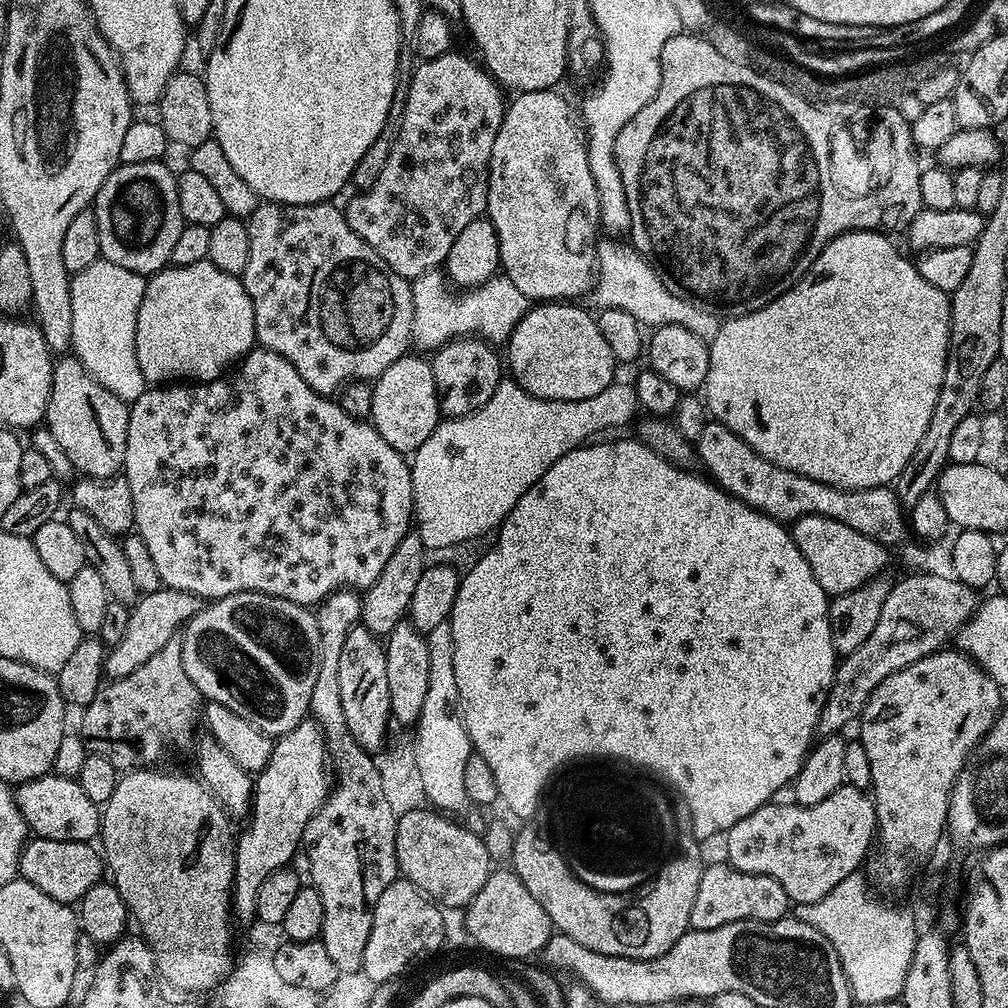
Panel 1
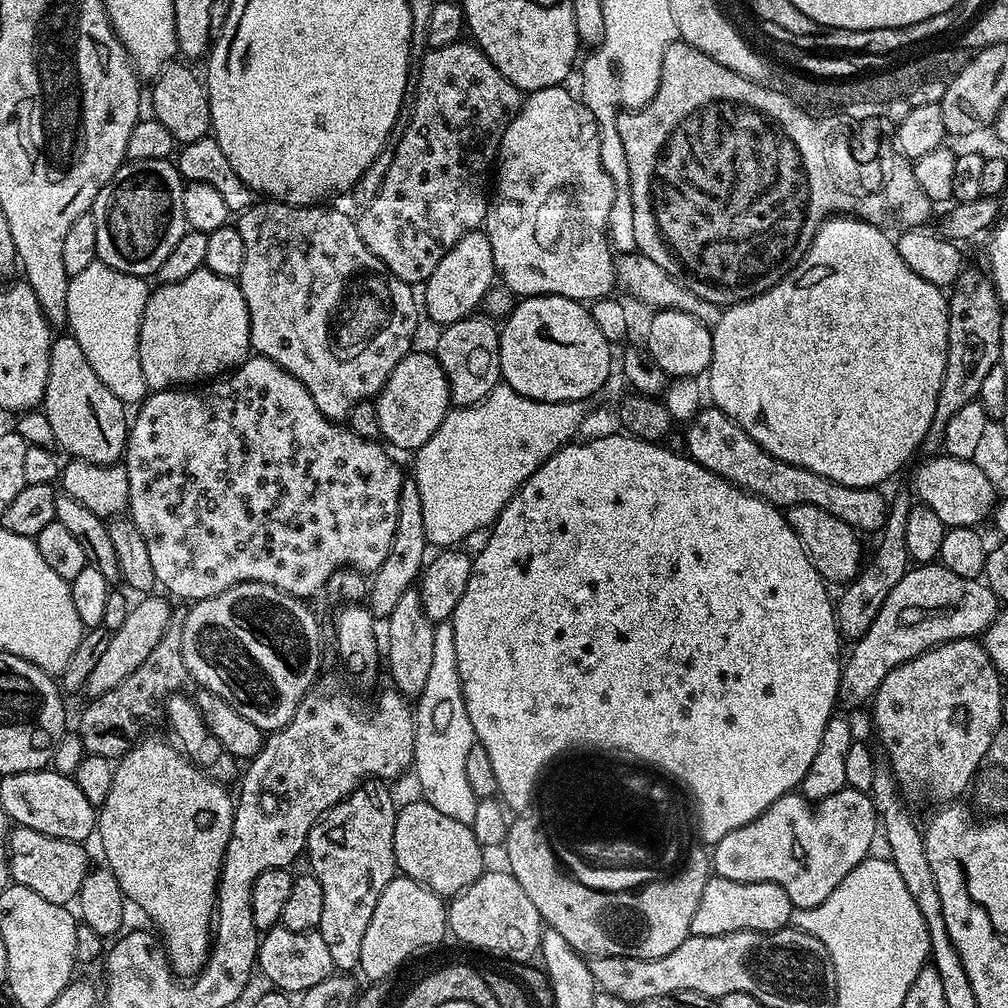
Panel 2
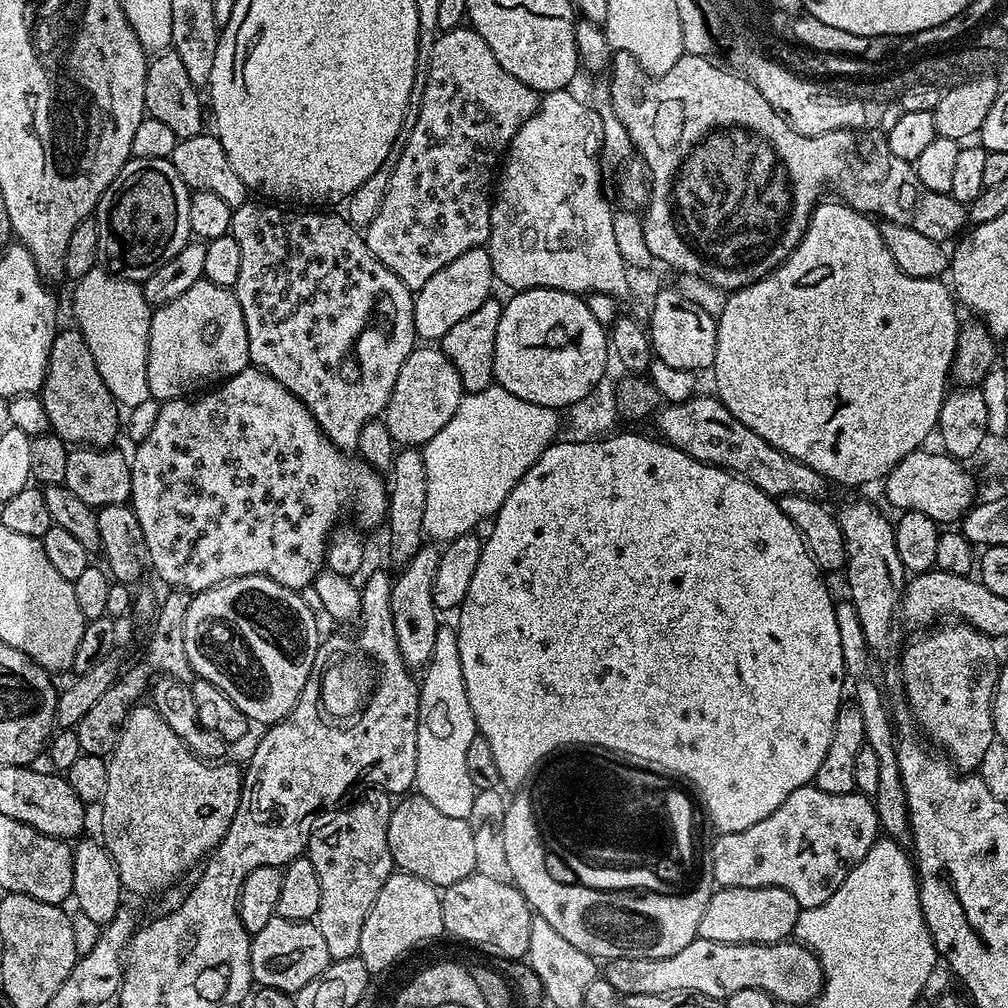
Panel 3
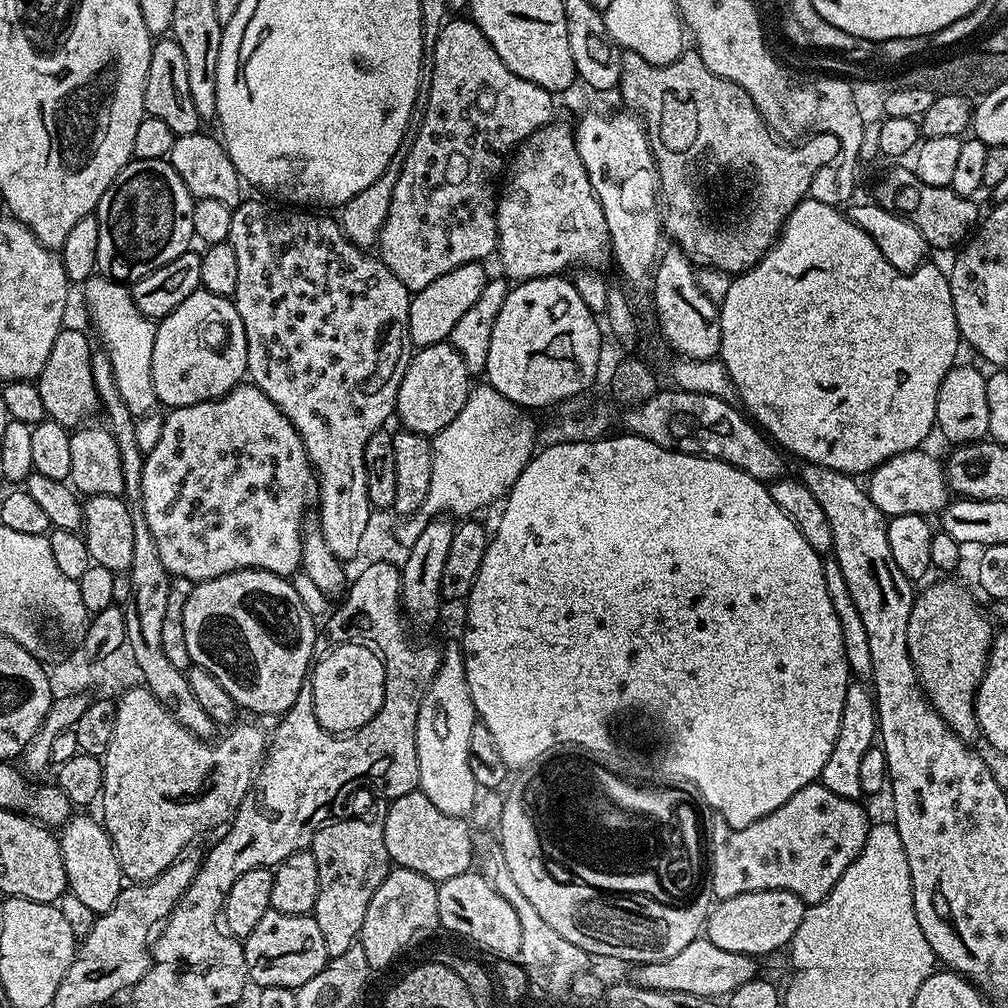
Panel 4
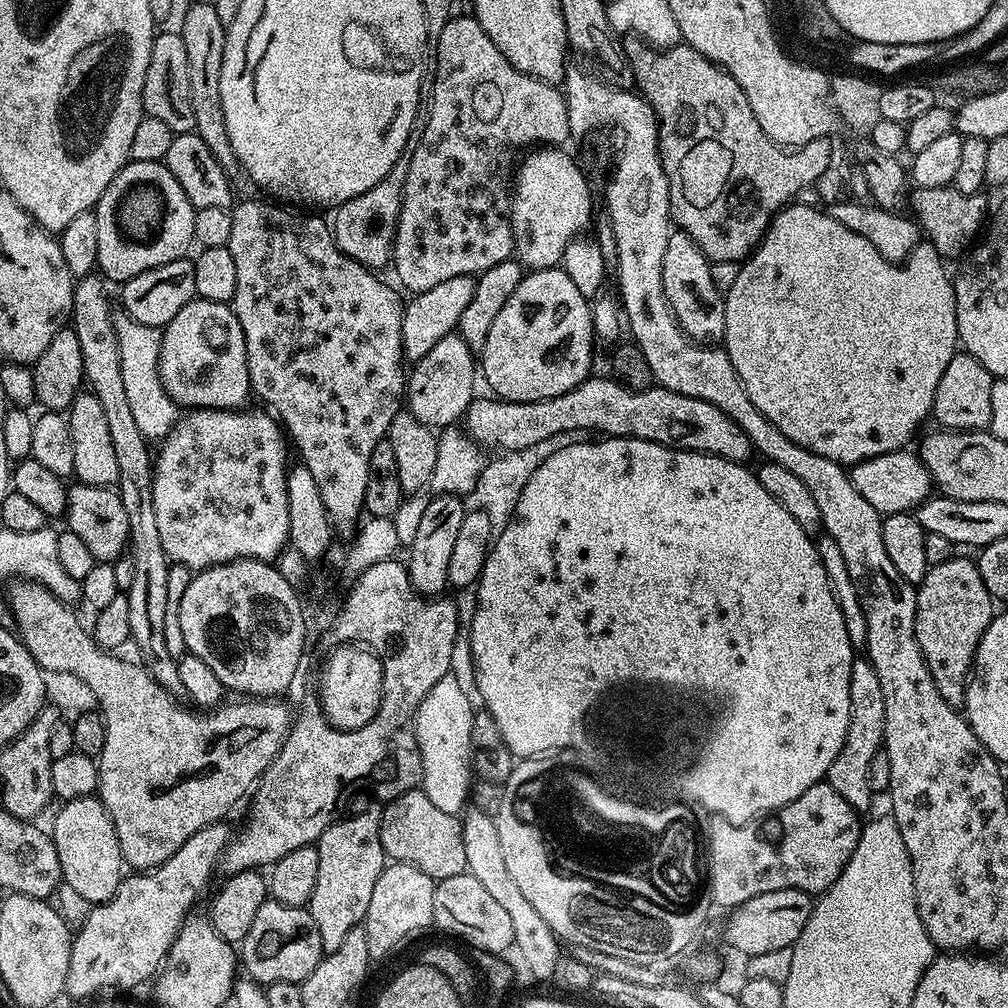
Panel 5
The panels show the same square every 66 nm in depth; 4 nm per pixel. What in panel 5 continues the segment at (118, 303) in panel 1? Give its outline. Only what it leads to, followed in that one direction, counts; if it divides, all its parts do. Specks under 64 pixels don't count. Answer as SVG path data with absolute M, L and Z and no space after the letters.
M126 314L115 317L118 354L122 354L122 379L130 401L130 411L138 422L138 430L149 441L160 442L176 427L178 405L166 394L160 381L160 333L161 329L142 326Z

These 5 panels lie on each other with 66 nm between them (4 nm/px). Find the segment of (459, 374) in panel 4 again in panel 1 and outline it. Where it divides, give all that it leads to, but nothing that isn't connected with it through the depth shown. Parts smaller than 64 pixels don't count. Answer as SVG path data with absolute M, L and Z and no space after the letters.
M405 354L398 362L390 362L386 370L372 384L372 414L370 423L373 428L394 446L394 450L411 454L417 452L434 434L440 425L442 413L438 390L434 386L434 370L427 359Z

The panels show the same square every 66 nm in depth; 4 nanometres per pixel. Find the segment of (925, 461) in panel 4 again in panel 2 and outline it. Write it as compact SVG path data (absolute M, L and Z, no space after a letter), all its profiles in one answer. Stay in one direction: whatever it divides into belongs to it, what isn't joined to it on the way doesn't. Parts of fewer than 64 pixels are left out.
M936 454L916 474L915 495L919 503L930 506L948 528L976 528L993 515L998 503L997 485L993 484L972 460L959 460L947 454Z

